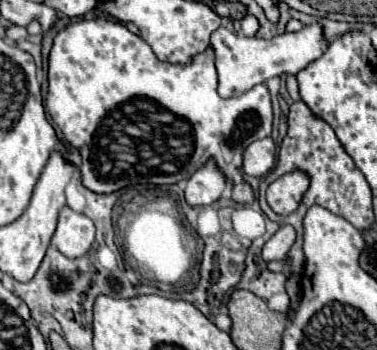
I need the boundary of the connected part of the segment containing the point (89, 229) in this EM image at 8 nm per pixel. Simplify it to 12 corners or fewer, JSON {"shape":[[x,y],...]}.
{"shape":[[61,208],[53,244],[67,258],[81,258],[95,240],[85,214]]}

